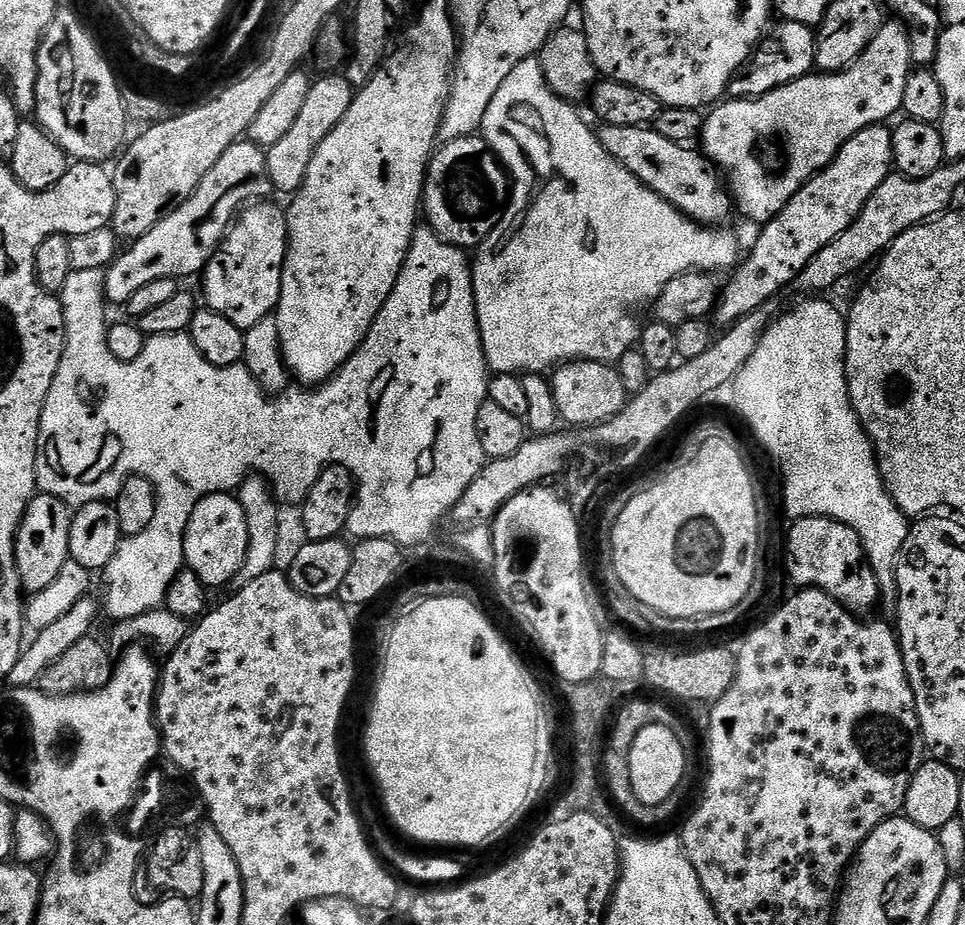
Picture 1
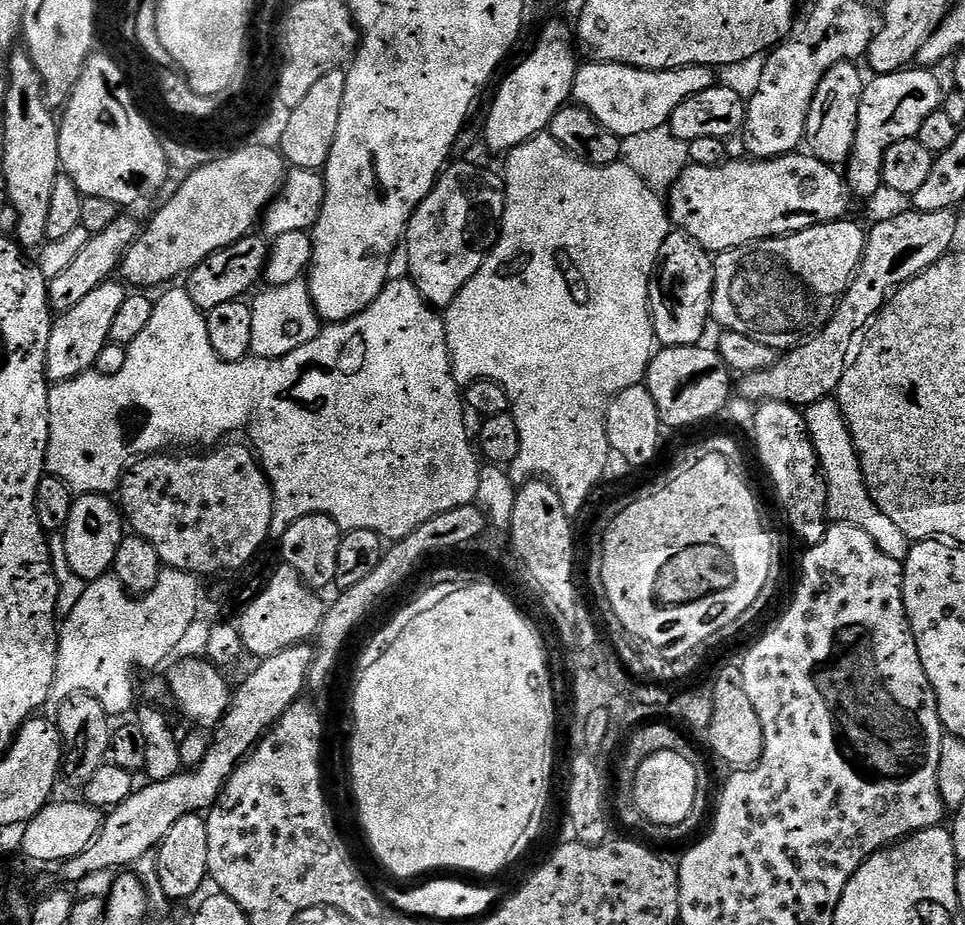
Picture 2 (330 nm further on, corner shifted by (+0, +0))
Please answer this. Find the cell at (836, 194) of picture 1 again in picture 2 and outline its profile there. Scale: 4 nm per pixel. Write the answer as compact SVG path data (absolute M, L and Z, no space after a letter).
M909 66L885 76L873 75L865 83L862 102L858 106L856 141L846 165L846 183L853 197L868 200L882 192L882 158L886 158L886 150L890 150L894 142L915 138L922 122L926 122L930 114L941 111L946 92L940 89L936 74L926 68Z

